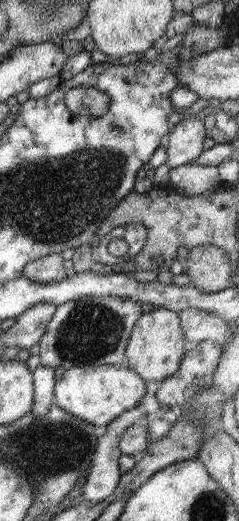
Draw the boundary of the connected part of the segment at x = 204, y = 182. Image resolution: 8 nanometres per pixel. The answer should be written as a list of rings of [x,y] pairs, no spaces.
[[[192,163],[171,168],[169,172],[170,185],[185,195],[200,195],[221,182],[217,166]]]

